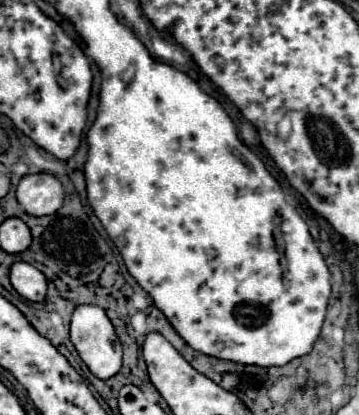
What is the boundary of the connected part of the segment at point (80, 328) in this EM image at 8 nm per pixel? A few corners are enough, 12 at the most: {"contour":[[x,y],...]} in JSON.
{"contour":[[77,306],[71,342],[101,380],[121,368],[121,342],[99,306]]}

